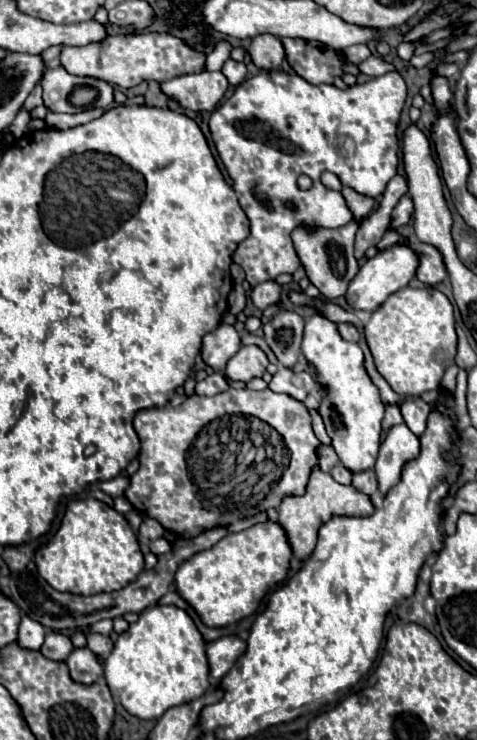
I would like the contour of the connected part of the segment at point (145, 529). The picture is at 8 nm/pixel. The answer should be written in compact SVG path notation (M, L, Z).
M144 518L144 522L142 522L142 526L140 526L140 536L144 536L144 538L148 538L148 540L156 540L156 538L162 538L164 536L164 528L160 526L160 522L156 522L154 518Z

